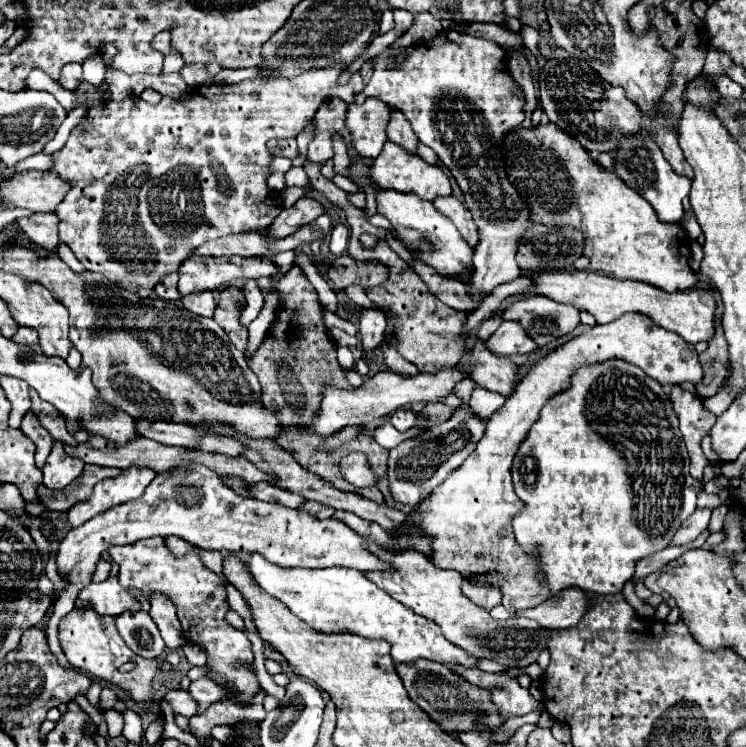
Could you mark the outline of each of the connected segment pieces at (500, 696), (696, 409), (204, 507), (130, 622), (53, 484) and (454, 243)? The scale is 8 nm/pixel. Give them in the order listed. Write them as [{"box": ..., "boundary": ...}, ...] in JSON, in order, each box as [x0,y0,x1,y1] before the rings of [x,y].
[{"box":[455,665,541,719],"boundary":[[[459,665],[455,667],[455,671],[463,675],[469,683],[495,691],[493,703],[499,707],[503,719],[513,715],[525,715],[541,705],[541,701],[533,699],[529,691],[517,683],[517,679],[511,679],[505,673],[485,673],[481,669],[463,669]]]},{"box":[671,385,715,481],"boundary":[[[673,385],[671,389],[671,403],[679,417],[679,429],[683,433],[683,441],[689,451],[691,459],[691,475],[697,481],[703,481],[703,469],[707,467],[707,459],[701,449],[701,439],[709,433],[715,419],[713,413],[709,413],[703,407],[703,401],[697,399],[693,393],[681,389],[679,385]]]},{"box":[59,463,387,589],"boundary":[[[193,463],[193,467],[175,467],[173,471],[157,473],[157,477],[149,483],[139,499],[111,507],[109,511],[103,511],[101,515],[89,519],[89,523],[71,529],[59,543],[59,573],[67,573],[69,583],[81,589],[91,583],[95,565],[107,547],[129,545],[157,535],[181,537],[199,549],[229,551],[239,555],[259,553],[281,567],[349,567],[357,571],[375,571],[387,567],[385,561],[363,549],[363,543],[367,539],[351,531],[343,521],[319,521],[305,511],[287,509],[279,503],[241,497],[225,487],[215,471]]]},{"box":[117,613,165,659],"boundary":[[[123,613],[117,617],[117,631],[131,651],[141,657],[157,659],[165,653],[165,643],[155,621],[145,613]]]},{"box":[43,441,83,489],"boundary":[[[55,441],[53,451],[43,467],[43,485],[49,489],[63,489],[67,487],[73,479],[77,479],[83,471],[83,461],[77,457],[69,457],[61,443]]]},{"box":[375,189,473,275],"boundary":[[[375,189],[377,211],[385,215],[399,233],[399,239],[405,247],[413,247],[419,259],[431,267],[439,275],[455,275],[471,267],[473,249],[461,239],[457,227],[441,215],[429,201],[417,199],[417,195],[401,195],[397,191],[379,191]]]}]

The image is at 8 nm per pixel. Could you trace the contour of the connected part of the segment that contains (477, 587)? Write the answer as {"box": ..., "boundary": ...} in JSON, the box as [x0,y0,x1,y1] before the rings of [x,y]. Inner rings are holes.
{"box":[461,579,501,611],"boundary":[[[467,579],[461,585],[461,591],[467,599],[471,599],[477,607],[491,611],[493,607],[501,605],[501,589],[496,585],[483,585],[483,583],[469,583]]]}

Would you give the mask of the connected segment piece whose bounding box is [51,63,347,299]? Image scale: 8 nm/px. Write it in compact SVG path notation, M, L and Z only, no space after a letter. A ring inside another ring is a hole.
M331 63L329 67L323 69L311 69L305 71L299 77L293 79L285 79L285 77L277 77L277 79L251 79L251 81L241 81L235 85L207 85L207 87L197 87L191 91L191 95L185 101L177 101L171 97L163 97L157 105L151 105L143 99L123 99L123 101L101 101L93 107L87 109L85 119L75 125L75 129L69 135L67 145L53 153L55 165L51 171L59 173L63 179L67 179L71 183L71 191L67 193L67 197L61 201L61 205L57 207L57 217L59 217L59 241L65 243L75 257L85 265L87 271L101 271L109 275L111 283L117 283L119 287L139 295L141 299L151 297L155 285L159 283L161 277L177 271L177 267L185 261L185 257L201 243L205 241L213 241L219 239L223 235L231 235L231 233L247 233L247 231L261 231L265 227L271 225L271 221L281 213L283 209L283 201L281 195L273 189L267 187L267 179L269 179L269 163L271 163L271 153L267 151L267 141L269 139L285 139L285 137L297 137L305 125L315 117L317 107L337 95L337 77L345 71L347 67L341 63ZM111 263L139 263L137 267L131 267L129 273L115 273L119 267Z

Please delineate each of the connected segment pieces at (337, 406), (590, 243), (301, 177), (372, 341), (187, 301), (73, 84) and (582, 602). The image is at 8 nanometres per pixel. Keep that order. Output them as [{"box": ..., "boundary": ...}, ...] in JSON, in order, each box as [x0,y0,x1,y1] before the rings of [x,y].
[{"box":[309,365,469,437],"boundary":[[[455,365],[455,367],[443,367],[435,373],[417,373],[413,377],[405,377],[405,375],[399,375],[393,371],[383,371],[383,373],[377,373],[375,377],[365,377],[363,387],[353,389],[353,391],[325,387],[321,411],[313,417],[313,425],[309,427],[309,431],[325,437],[325,435],[337,433],[339,427],[351,427],[357,423],[369,425],[373,419],[385,417],[385,415],[397,411],[399,407],[405,407],[415,401],[421,401],[421,403],[443,401],[447,395],[453,393],[455,385],[459,381],[463,381],[465,377],[469,377],[469,373],[465,373],[459,365]]]},{"box":[505,123,697,291],"boundary":[[[553,123],[521,129],[517,127],[507,139],[505,139],[505,157],[507,157],[507,171],[511,181],[521,181],[521,195],[531,207],[533,223],[553,225],[553,227],[577,227],[585,235],[585,257],[591,259],[589,269],[601,271],[617,279],[633,279],[643,281],[653,287],[661,287],[663,291],[683,291],[689,287],[697,287],[697,277],[693,269],[689,267],[689,255],[691,255],[691,241],[687,237],[687,231],[681,227],[681,223],[661,223],[657,219],[657,213],[649,205],[647,199],[643,199],[639,193],[629,189],[615,173],[607,173],[599,169],[589,153],[581,147],[577,139],[573,139],[569,133],[561,131]]]},{"box":[285,167,307,187],"boundary":[[[293,167],[289,173],[285,173],[287,185],[297,185],[297,187],[305,187],[307,183],[307,173],[303,167]]]},{"box":[357,309,387,361],"boundary":[[[363,309],[361,313],[357,313],[357,317],[359,317],[359,333],[363,341],[363,359],[367,361],[373,357],[373,351],[383,341],[387,319],[381,309]]]},{"box":[181,291,215,317],"boundary":[[[203,291],[203,293],[191,293],[191,295],[185,295],[181,299],[183,307],[195,315],[201,315],[201,317],[213,317],[213,311],[215,311],[215,299],[213,299],[213,293],[211,291]]]},{"box":[61,63,83,89],"boundary":[[[67,63],[61,71],[61,85],[65,89],[77,89],[83,83],[83,69],[81,63]]]},{"box":[513,589,587,629],"boundary":[[[565,589],[541,605],[519,611],[513,617],[527,617],[541,623],[545,629],[565,629],[579,623],[587,611],[587,599],[581,589]]]}]

